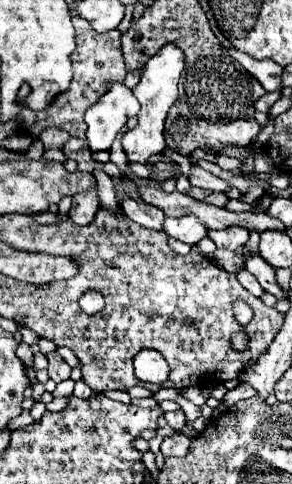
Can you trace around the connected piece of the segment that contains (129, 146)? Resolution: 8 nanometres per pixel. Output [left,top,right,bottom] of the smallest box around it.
[121,45,183,163]

